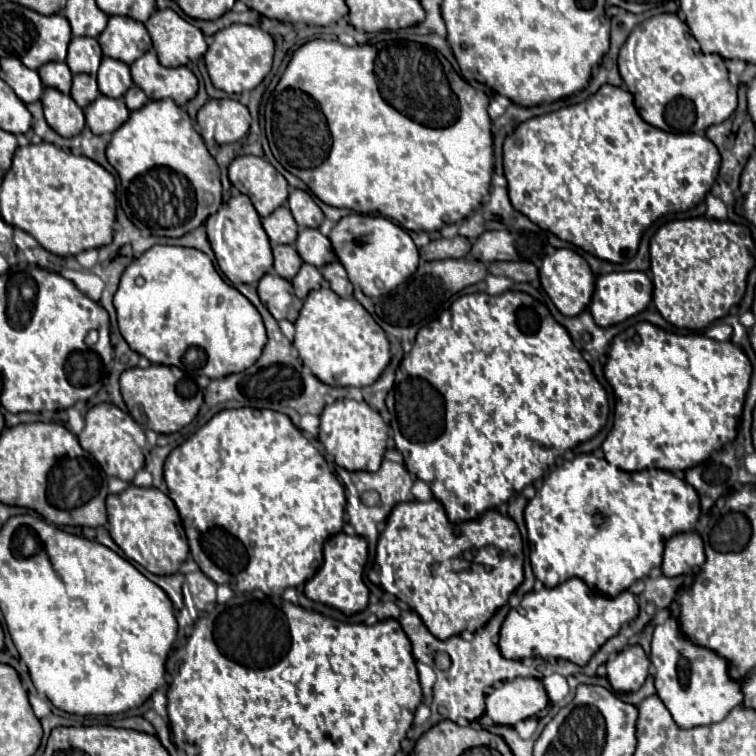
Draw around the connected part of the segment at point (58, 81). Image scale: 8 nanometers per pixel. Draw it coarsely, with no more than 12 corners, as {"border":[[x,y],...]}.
{"border":[[65,63],[37,69],[43,85],[69,93],[73,73]]}

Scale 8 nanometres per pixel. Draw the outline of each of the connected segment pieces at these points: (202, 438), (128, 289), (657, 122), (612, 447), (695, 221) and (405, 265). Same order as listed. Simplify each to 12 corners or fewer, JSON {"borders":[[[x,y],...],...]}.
{"borders":[[[219,411],[165,461],[195,563],[281,595],[343,485],[287,415]],[[189,247],[123,273],[119,331],[151,363],[251,367],[259,311]],[[687,23],[631,31],[619,73],[657,129],[697,133],[737,109],[725,59]],[[641,321],[613,337],[605,459],[685,471],[737,435],[751,363]],[[693,217],[649,247],[652,299],[705,329],[743,299],[745,227]],[[347,215],[329,233],[367,297],[411,277],[419,251],[381,215]]]}

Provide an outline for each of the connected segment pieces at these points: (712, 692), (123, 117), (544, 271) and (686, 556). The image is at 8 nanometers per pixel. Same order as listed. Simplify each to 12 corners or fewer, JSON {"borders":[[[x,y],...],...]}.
{"borders":[[[677,615],[655,627],[657,695],[683,729],[743,703],[729,661]],[[99,95],[85,119],[95,135],[129,119],[123,99]],[[557,249],[542,259],[545,293],[563,315],[589,307],[595,289],[587,261]],[[677,533],[665,545],[663,575],[691,573],[705,561],[699,533]]]}

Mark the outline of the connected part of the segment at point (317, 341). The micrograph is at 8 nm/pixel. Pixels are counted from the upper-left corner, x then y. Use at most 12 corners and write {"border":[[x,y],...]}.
{"border":[[311,291],[293,347],[325,385],[367,387],[389,341],[367,309]]}

